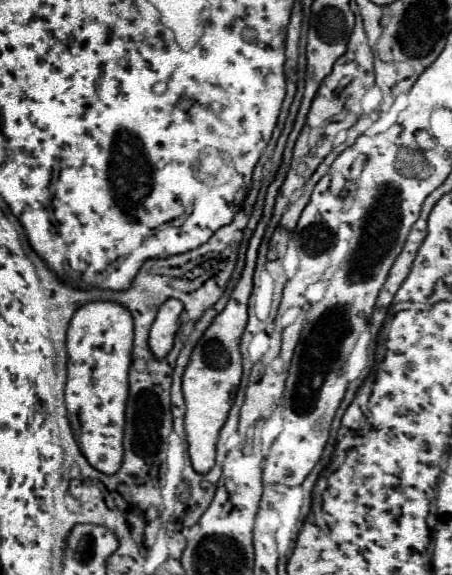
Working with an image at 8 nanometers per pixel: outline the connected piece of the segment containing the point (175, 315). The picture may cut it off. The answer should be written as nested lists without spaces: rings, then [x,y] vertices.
[[[167,299],[159,307],[157,319],[153,321],[151,327],[151,351],[157,359],[163,359],[171,351],[175,333],[179,329],[181,311],[183,311],[183,303],[177,299]]]

